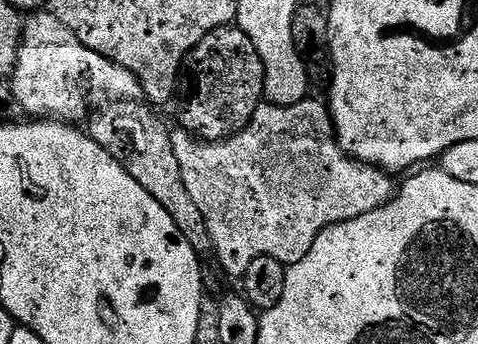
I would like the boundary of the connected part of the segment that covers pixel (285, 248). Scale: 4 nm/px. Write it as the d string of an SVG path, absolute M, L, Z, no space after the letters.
M314 98L302 100L301 103L293 106L277 106L264 102L253 114L249 126L236 136L229 137L228 140L201 140L191 132L175 130L172 131L171 141L173 142L173 154L177 154L177 162L181 166L185 190L189 190L189 198L193 198L193 202L197 202L197 210L201 210L201 218L205 218L205 226L209 226L213 256L216 256L220 266L235 278L241 278L257 258L268 256L286 266L301 262L301 258L305 258L305 254L309 254L313 242L317 242L317 238L326 228L341 222L349 222L353 218L361 218L361 214L369 214L371 210L385 206L397 192L397 184L391 181L394 180L392 173L384 172L382 168L374 168L372 164L363 164L345 151L339 144L338 137L335 136L335 124L331 121L330 107L324 101L322 104L321 101L314 100Z

